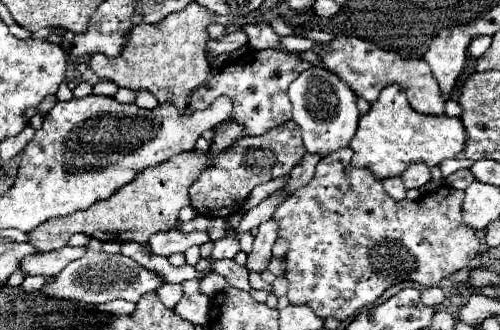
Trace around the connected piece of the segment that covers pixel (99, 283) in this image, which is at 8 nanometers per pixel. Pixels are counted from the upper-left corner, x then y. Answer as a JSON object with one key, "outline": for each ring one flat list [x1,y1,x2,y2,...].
{"outline":[[91,238,87,256,83,256,83,260,71,262,59,276,55,276,55,280,51,284,43,286,41,290,53,298,67,298,67,300,79,300,79,302,89,302,89,304,101,304,101,302,109,302,109,300,117,300,117,298,137,302,145,292,155,292,163,284,165,284,165,278,161,274,131,262,123,254,103,252,101,242]]}

